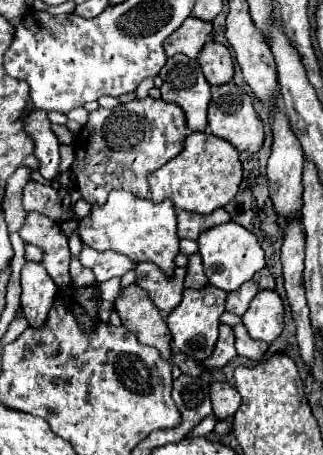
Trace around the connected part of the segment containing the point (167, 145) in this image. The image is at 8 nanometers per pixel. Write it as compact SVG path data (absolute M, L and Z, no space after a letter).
M144 98L144 100L128 102L128 104L118 104L112 110L98 108L94 112L90 112L86 126L82 128L82 132L76 138L76 146L74 146L76 160L72 164L72 170L76 174L76 188L80 190L82 198L88 204L100 204L100 206L106 202L110 190L126 190L138 198L148 198L146 176L182 152L186 134L188 134L188 130L186 130L186 120L184 120L182 108L176 104L168 104L164 100Z

